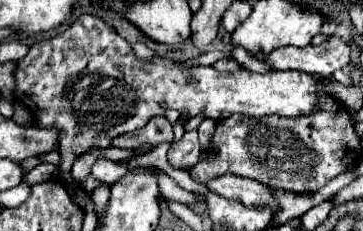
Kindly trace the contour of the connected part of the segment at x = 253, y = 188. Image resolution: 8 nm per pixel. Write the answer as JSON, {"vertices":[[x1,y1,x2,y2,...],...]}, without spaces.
{"vertices":[[222,174,222,176,212,178,206,186,210,188,210,192,220,194,224,198,236,198,246,206,258,206,258,204,268,202,268,206,272,206,274,214,278,212,276,198,270,194,270,190,264,184,260,184,256,180,242,178,236,174]]}

